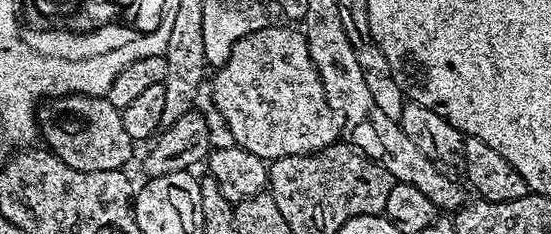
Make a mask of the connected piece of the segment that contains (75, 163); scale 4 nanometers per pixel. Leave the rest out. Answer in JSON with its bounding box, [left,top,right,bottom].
[36,96,135,172]

